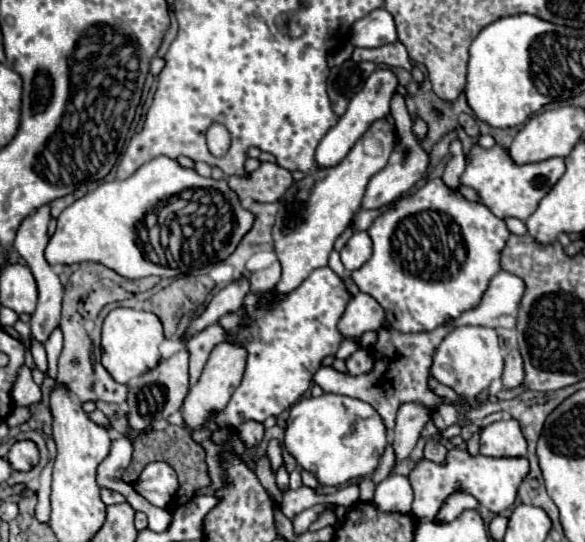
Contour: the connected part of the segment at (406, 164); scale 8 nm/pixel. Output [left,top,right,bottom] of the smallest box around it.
[360,93,428,209]

